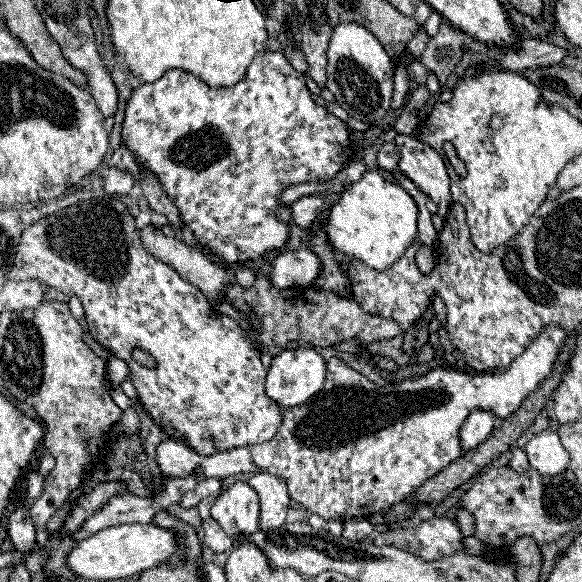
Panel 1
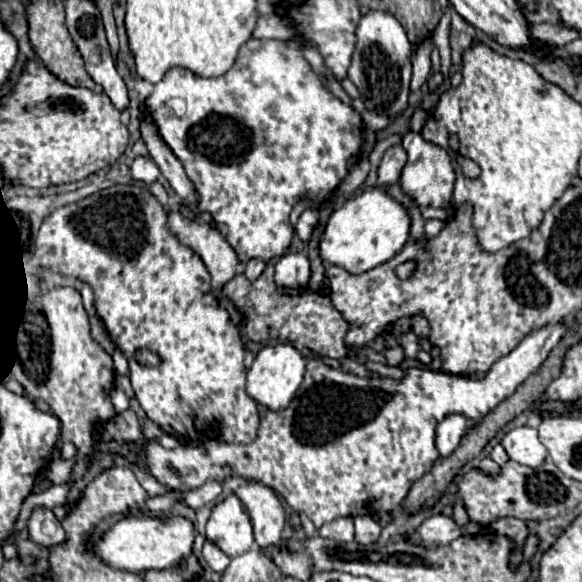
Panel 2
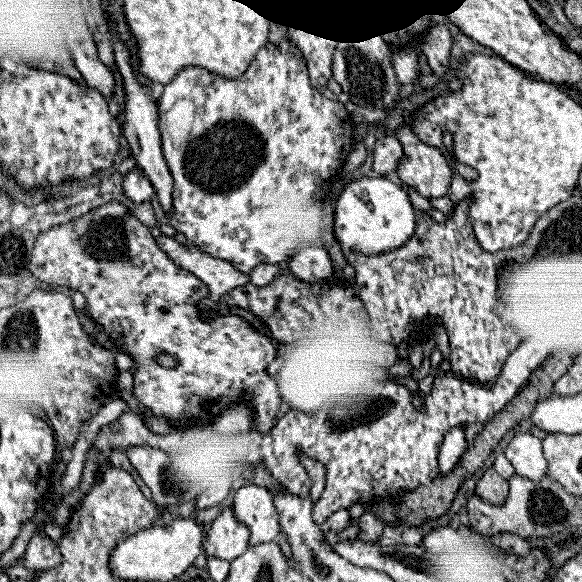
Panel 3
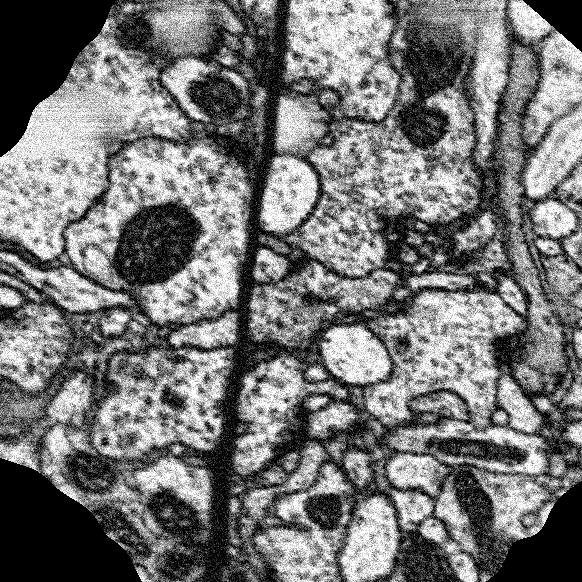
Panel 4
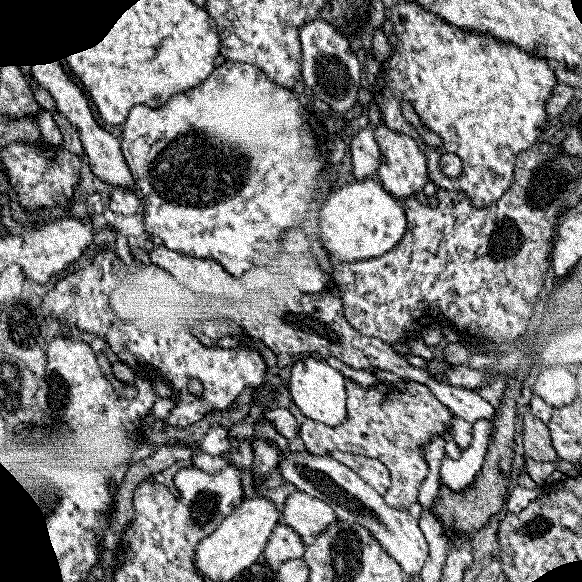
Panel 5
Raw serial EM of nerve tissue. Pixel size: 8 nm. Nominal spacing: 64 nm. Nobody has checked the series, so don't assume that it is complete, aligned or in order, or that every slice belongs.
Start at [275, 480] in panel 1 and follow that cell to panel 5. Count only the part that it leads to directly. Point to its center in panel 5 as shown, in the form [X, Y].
[309, 516]

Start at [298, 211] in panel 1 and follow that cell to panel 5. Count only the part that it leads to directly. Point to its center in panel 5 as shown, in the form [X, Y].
[296, 245]

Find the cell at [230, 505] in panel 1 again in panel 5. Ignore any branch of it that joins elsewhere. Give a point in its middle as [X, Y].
[286, 546]

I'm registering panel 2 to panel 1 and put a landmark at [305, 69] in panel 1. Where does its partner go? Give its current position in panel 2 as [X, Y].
[318, 52]

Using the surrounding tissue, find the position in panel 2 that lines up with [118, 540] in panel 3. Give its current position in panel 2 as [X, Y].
[121, 524]

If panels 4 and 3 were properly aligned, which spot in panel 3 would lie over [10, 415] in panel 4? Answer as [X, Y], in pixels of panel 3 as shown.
[8, 166]

